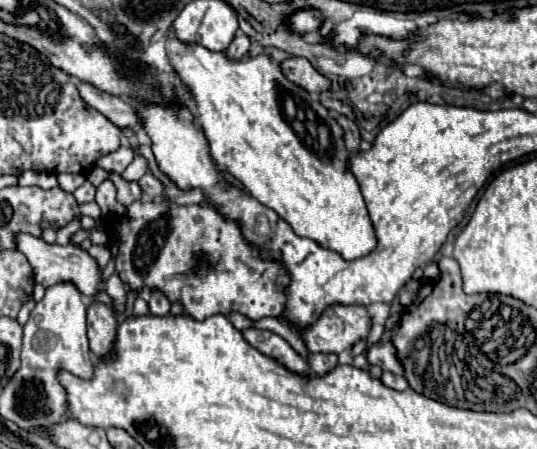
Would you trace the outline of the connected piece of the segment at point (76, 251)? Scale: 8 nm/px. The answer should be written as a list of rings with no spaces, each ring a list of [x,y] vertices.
[[[19,234],[17,236],[17,250],[23,252],[29,260],[29,264],[35,270],[35,282],[41,284],[43,288],[55,286],[57,282],[73,282],[73,286],[77,286],[77,290],[85,296],[93,296],[101,284],[101,276],[99,276],[99,268],[97,262],[79,246],[67,244],[67,246],[59,246],[59,244],[47,244],[41,238],[29,236],[29,234]]]

